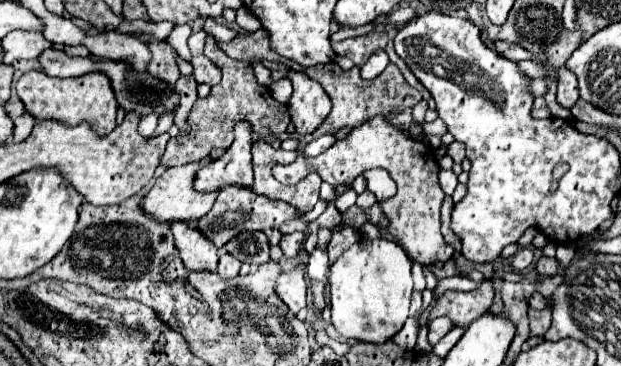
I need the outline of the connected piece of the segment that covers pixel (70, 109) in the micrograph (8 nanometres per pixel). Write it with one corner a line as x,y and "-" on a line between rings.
26,72
18,84
16,84
18,96
24,102
24,108
28,114
32,114
36,120
56,120
64,122
66,126
78,126
82,122
88,122
90,128
104,136
116,128
116,100
110,92
110,80
104,74
86,74
82,78
50,78
44,72

